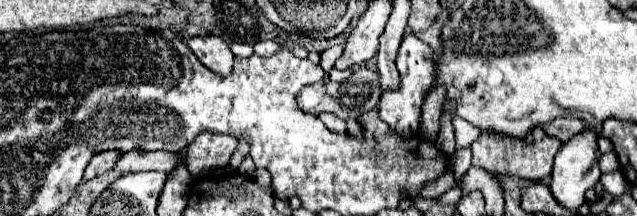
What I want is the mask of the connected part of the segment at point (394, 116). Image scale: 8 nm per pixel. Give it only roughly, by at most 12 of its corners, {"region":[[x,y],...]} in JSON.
{"region":[[403,36],[401,88],[379,100],[379,118],[397,134],[419,132],[423,92],[433,84],[433,50]]}

